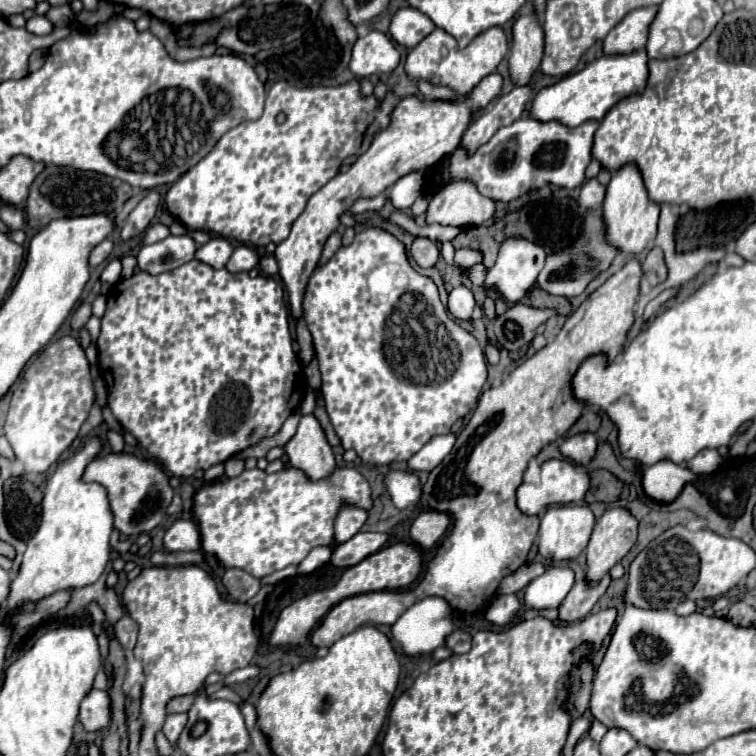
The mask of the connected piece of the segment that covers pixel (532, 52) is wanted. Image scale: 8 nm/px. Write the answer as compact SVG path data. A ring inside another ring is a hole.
M534 12L522 14L514 24L514 38L510 48L510 78L516 86L532 82L544 56L544 30Z

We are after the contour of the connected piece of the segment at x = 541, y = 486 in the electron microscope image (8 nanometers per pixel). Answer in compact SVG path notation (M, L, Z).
M548 460L542 464L542 474L538 478L538 482L532 484L522 484L518 488L518 508L528 514L540 514L544 508L548 508L550 504L578 504L584 500L584 494L590 488L590 472L586 468L578 468L576 464L572 464L570 460Z

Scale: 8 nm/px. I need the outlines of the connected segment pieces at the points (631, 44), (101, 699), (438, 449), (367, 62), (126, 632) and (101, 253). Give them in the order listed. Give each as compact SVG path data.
M648 6L628 12L606 36L604 54L630 54L644 48L648 42L648 26L652 24L652 18L656 18L656 10L658 6Z
M92 688L80 702L78 720L86 730L102 730L110 722L110 698L104 690Z
M452 432L428 440L428 442L424 444L424 448L408 460L408 468L414 470L414 472L416 472L416 470L432 472L432 470L448 456L448 452L452 450L454 442L456 442L456 436L454 436Z
M372 30L354 44L350 70L358 78L368 78L376 74L390 74L398 62L400 52L394 48L390 38L378 30Z
M124 614L124 616L118 620L118 624L114 626L114 634L116 634L118 642L120 642L126 650L132 650L132 648L136 646L136 638L138 638L138 626L136 626L136 622L134 622L128 614Z
M102 240L98 246L92 248L90 252L90 266L96 268L100 262L106 260L106 256L112 252L112 242L110 240Z

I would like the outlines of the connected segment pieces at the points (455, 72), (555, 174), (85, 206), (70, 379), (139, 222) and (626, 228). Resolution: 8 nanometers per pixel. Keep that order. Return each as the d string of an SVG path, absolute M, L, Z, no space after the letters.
M498 26L476 36L466 48L458 48L456 40L448 32L444 32L442 28L436 28L416 48L410 50L404 68L406 68L406 74L414 80L426 80L432 84L448 86L448 88L456 90L456 94L468 96L484 76L488 76L496 70L496 66L500 64L500 60L506 54L506 50L508 50L508 40L506 40L504 30Z
M518 118L510 126L500 128L484 146L476 150L474 156L466 156L462 148L446 156L428 178L426 190L446 186L452 180L468 178L478 186L480 194L492 200L510 202L526 194L530 188L540 188L544 184L576 188L584 182L586 166L592 160L592 142L598 126L598 120L588 120L576 128L570 128L558 120L536 122L534 118Z
M46 166L30 186L26 200L26 224L30 228L44 228L56 218L78 218L88 214L114 216L128 198L134 196L134 188L120 178L110 178L98 172L84 172L70 166Z
M62 336L50 342L22 372L4 424L4 434L26 468L26 472L46 472L58 462L60 454L74 442L80 426L88 418L94 402L90 366L84 348L74 336Z
M150 190L150 192L138 202L138 206L128 214L126 224L122 226L122 240L136 238L136 236L140 236L140 234L148 228L150 220L152 220L154 214L156 214L158 202L160 202L160 192L156 192L156 190Z
M624 164L612 174L610 184L606 186L606 198L604 198L604 222L606 222L606 236L608 242L622 252L630 254L640 254L650 240L656 238L658 232L658 214L660 214L660 204L652 202L648 198L644 180L636 164Z

